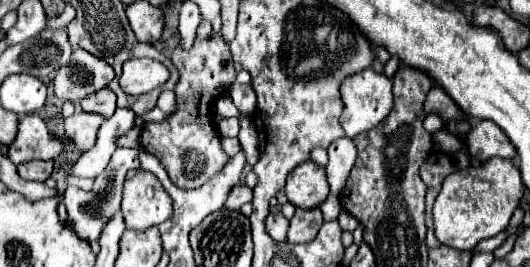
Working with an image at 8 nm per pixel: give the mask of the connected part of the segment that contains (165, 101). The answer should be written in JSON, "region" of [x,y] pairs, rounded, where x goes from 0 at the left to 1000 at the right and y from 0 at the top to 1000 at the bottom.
{"region":[[[304,341],[300,378],[296,378],[296,401],[300,401],[308,423],[323,423],[326,401],[330,401],[330,348],[326,348],[326,341]]]}

